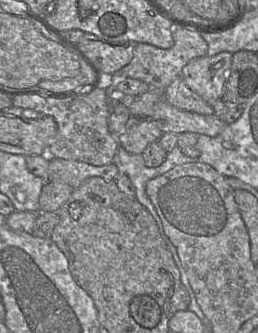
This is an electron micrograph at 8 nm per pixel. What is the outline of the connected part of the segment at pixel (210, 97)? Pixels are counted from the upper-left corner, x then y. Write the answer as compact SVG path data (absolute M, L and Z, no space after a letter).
M232 53L197 57L186 64L180 74L186 85L205 101L222 104L221 98L231 68Z

